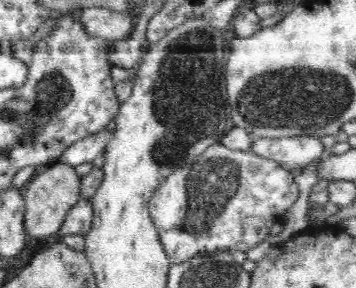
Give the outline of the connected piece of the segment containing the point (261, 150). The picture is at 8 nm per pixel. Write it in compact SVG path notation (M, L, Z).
M290 136L260 138L253 141L250 150L265 159L276 161L296 176L302 175L305 167L322 156L325 148L316 136Z

